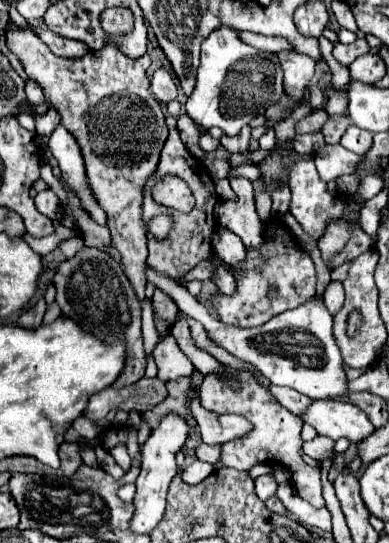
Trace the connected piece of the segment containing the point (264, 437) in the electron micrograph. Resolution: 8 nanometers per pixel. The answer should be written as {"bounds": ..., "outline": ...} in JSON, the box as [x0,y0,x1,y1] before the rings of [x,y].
{"bounds":[200,372,324,508],"outline":[[[236,372],[236,374],[242,380],[242,390],[238,390],[238,392],[234,392],[228,384],[220,382],[220,378],[216,378],[214,374],[206,376],[200,386],[202,408],[216,412],[216,414],[242,414],[254,424],[254,430],[246,438],[240,438],[240,440],[234,440],[234,442],[228,442],[222,446],[222,454],[220,454],[220,460],[214,464],[214,470],[218,470],[222,466],[230,466],[236,470],[250,470],[262,458],[274,458],[278,464],[282,464],[290,472],[290,482],[292,482],[292,488],[296,490],[296,494],[300,498],[304,498],[306,502],[310,502],[312,506],[322,508],[324,498],[322,498],[320,468],[308,466],[302,459],[304,441],[300,438],[300,430],[302,430],[304,422],[300,418],[296,418],[292,412],[288,412],[284,406],[280,406],[276,402],[276,398],[272,398],[272,394],[266,388],[262,388],[250,372]]]}

